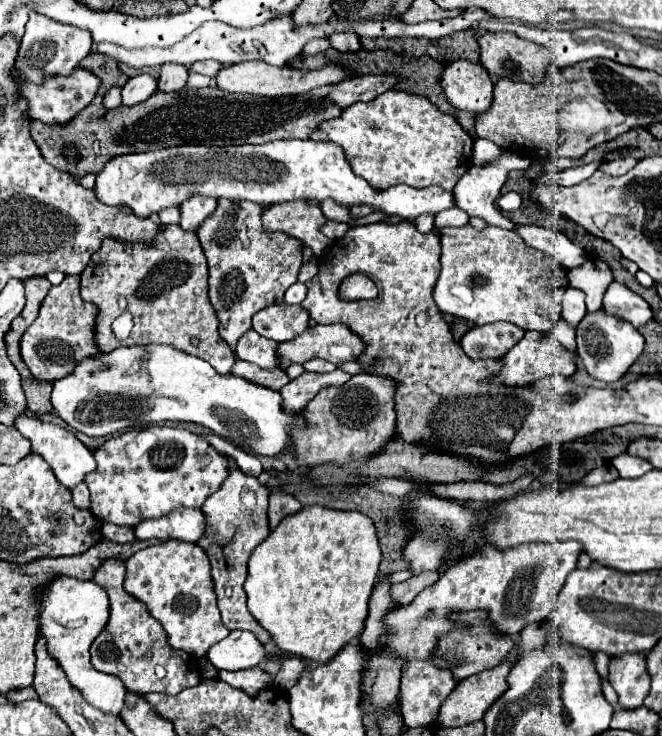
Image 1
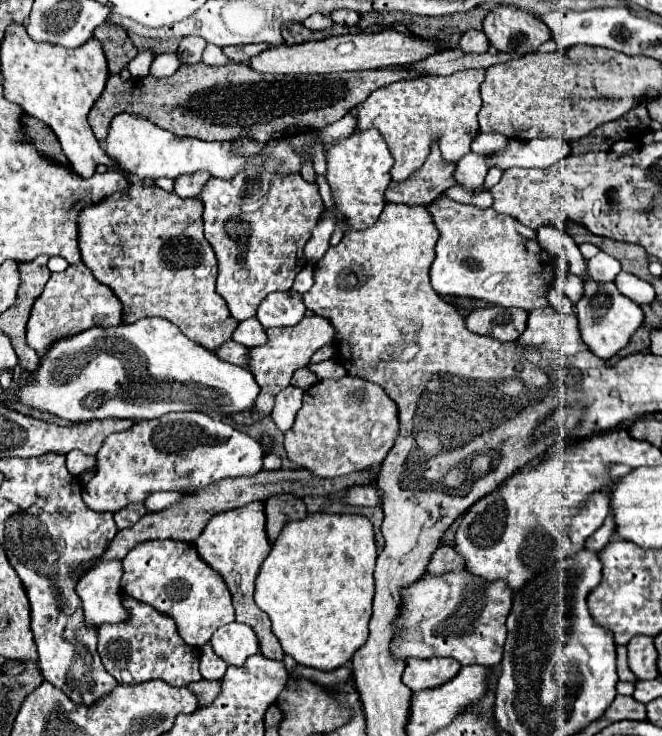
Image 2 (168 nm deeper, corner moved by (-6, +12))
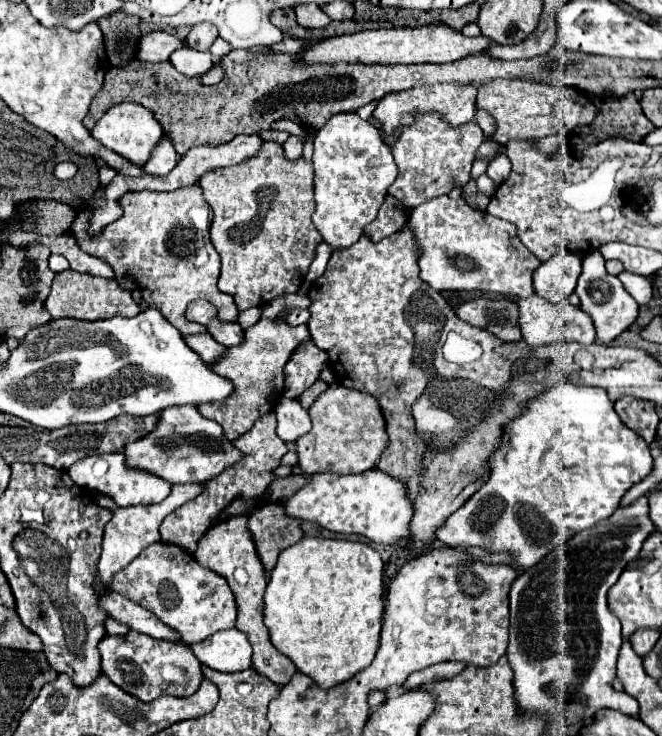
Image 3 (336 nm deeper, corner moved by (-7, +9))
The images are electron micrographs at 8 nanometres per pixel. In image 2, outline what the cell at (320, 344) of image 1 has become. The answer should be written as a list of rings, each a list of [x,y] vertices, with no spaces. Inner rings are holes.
[[[305,316],[299,324],[289,326],[289,328],[269,328],[267,330],[267,344],[251,348],[251,362],[249,362],[249,370],[253,372],[257,384],[261,386],[261,394],[257,398],[257,404],[251,412],[239,412],[235,416],[231,416],[237,424],[253,424],[257,420],[261,420],[263,416],[267,416],[273,408],[273,398],[291,384],[291,376],[297,368],[305,368],[311,362],[311,356],[321,348],[321,344],[315,342],[327,342],[331,344],[337,336],[337,332],[333,332],[333,326],[329,324],[329,320],[321,318],[321,316]]]

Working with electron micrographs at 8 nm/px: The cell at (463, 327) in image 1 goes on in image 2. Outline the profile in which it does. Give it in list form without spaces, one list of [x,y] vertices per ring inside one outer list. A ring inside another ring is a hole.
[[[449,298],[449,302],[451,302],[459,312],[461,312],[461,316],[463,316],[463,318],[467,318],[471,310],[487,308],[487,306],[489,306],[489,304],[481,302],[481,300],[465,300],[465,298]]]

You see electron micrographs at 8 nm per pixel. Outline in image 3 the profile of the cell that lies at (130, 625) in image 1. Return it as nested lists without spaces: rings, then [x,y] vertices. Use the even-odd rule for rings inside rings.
[[[130,631],[126,637],[104,637],[98,643],[102,653],[102,673],[110,677],[122,691],[142,701],[154,701],[160,695],[190,697],[202,683],[200,661],[182,643],[160,641],[138,631]]]

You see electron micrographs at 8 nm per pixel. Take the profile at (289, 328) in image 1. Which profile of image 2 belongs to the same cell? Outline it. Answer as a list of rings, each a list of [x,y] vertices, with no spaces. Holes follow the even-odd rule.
[[[295,290],[287,292],[273,292],[269,294],[259,310],[257,310],[257,320],[265,328],[275,328],[275,326],[295,326],[303,316],[305,316],[305,304],[303,296]]]

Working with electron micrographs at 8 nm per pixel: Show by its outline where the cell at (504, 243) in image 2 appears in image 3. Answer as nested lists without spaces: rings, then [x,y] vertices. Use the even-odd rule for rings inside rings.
[[[434,197],[414,207],[408,227],[418,243],[420,279],[436,291],[488,291],[506,297],[534,295],[532,273],[540,261],[522,245],[516,227],[508,221],[476,211],[464,199]]]

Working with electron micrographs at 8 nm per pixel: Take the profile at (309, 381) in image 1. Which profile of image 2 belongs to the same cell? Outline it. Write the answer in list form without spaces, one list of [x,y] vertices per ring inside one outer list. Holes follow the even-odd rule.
[[[287,386],[281,394],[275,396],[275,406],[271,412],[271,418],[275,420],[279,430],[289,430],[297,410],[301,408],[301,398],[303,398],[303,388],[299,386]]]

